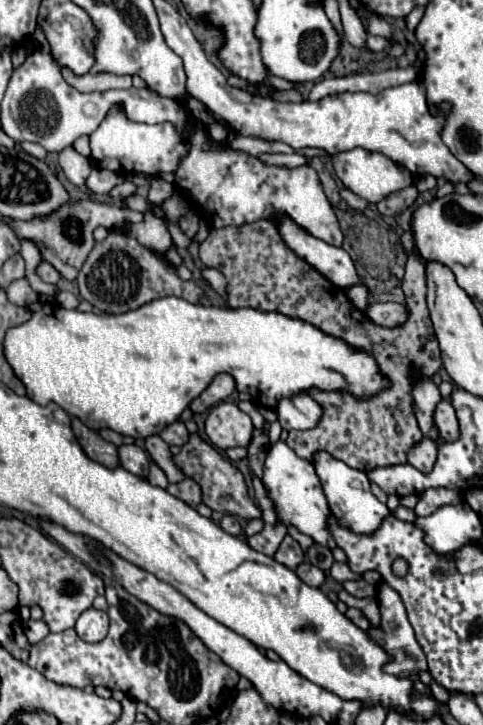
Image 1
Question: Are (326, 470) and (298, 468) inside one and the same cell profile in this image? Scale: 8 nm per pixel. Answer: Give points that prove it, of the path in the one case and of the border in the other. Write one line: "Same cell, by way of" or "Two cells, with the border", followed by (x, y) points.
Two cells, with the border (312, 461), (312, 463), (315, 465), (317, 476), (321, 481), (322, 489), (325, 491), (325, 496), (327, 497), (331, 509), (332, 517)

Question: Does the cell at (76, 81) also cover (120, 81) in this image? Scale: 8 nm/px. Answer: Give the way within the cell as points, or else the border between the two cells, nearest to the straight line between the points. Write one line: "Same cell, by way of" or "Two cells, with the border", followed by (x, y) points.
Same cell, by way of (98, 81)

